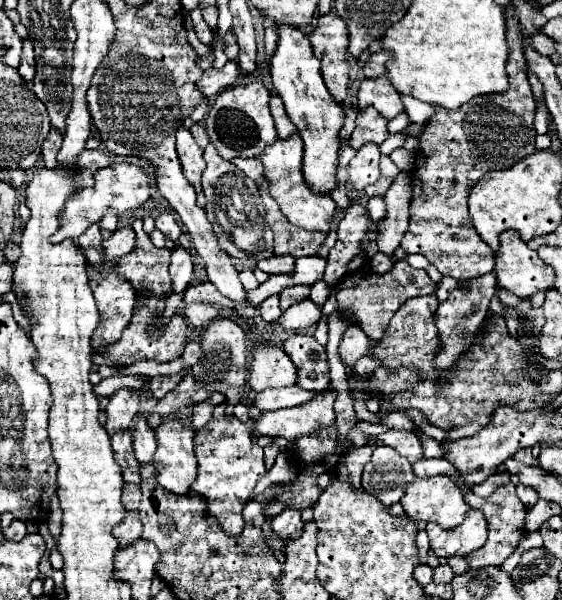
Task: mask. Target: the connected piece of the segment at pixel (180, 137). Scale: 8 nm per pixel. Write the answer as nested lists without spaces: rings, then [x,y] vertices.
[[[180,127],[176,131],[176,153],[182,163],[184,177],[194,185],[196,191],[200,191],[200,175],[202,175],[206,163],[202,157],[202,149],[196,145],[194,137],[184,127]]]

